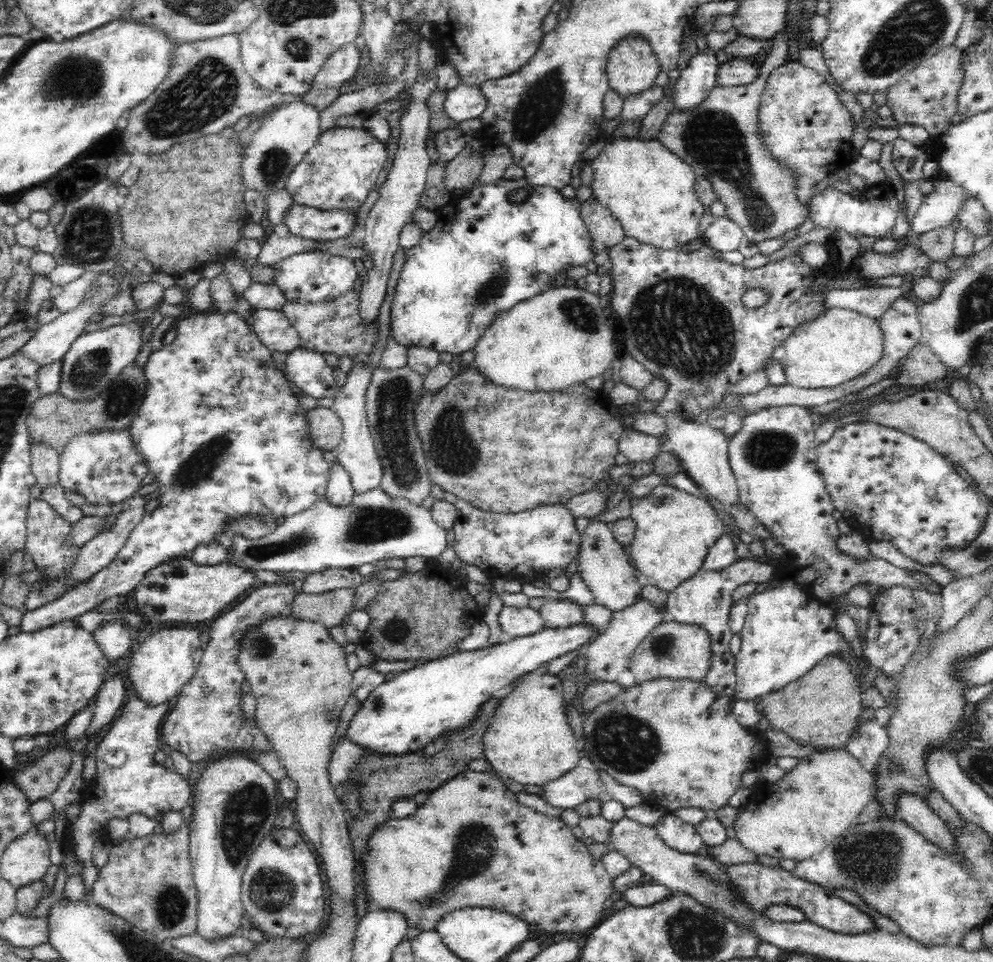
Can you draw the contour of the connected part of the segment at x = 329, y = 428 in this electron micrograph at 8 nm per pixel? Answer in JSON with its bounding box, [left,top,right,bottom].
[306,408,344,452]

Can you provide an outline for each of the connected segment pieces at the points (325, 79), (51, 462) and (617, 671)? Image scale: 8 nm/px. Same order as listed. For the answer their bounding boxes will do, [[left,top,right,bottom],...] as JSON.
[[310,42,360,90],[30,442,58,488],[586,600,668,682]]

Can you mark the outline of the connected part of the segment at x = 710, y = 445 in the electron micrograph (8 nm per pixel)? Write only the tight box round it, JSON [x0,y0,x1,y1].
[662,420,740,506]

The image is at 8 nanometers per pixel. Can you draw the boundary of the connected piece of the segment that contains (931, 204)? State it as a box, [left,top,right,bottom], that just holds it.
[912,174,970,236]

